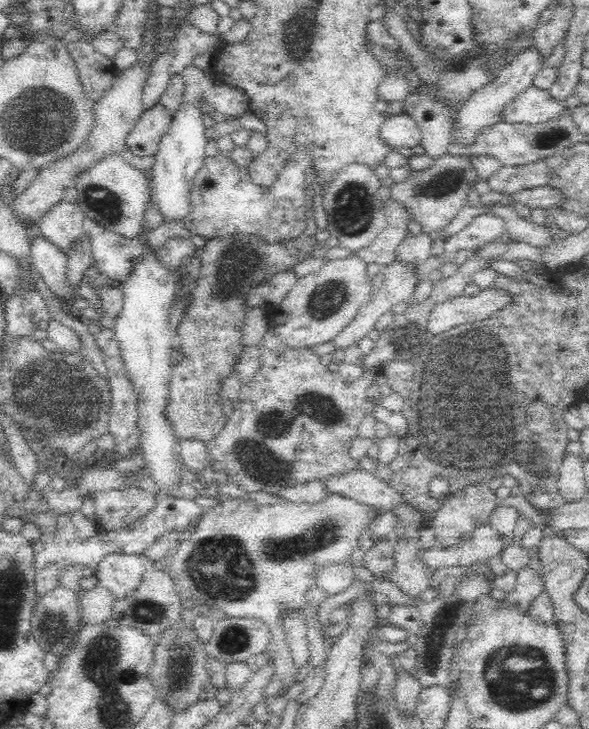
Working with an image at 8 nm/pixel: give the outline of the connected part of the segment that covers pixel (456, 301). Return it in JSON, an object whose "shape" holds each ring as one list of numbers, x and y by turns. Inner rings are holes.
{"shape":[[499,288,482,290,472,296,460,295,451,298,432,309,426,333,434,337,456,326,488,318,510,302,509,294]]}

